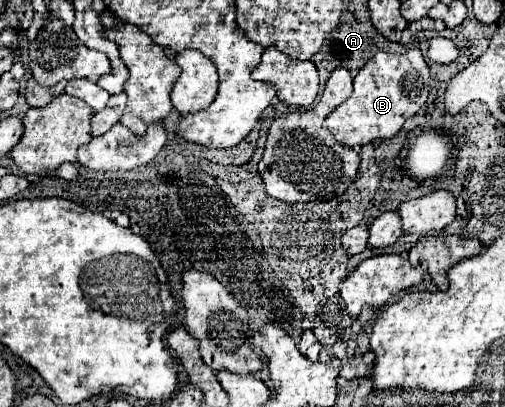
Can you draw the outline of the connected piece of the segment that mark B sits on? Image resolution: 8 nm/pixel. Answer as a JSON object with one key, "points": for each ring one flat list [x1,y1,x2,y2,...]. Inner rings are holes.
{"points":[[411,48,405,54,377,52,355,76,353,94,339,104,327,118,325,128,345,146,363,146,377,138,393,138,405,120,413,116,427,100,429,94,429,66,419,48]]}

